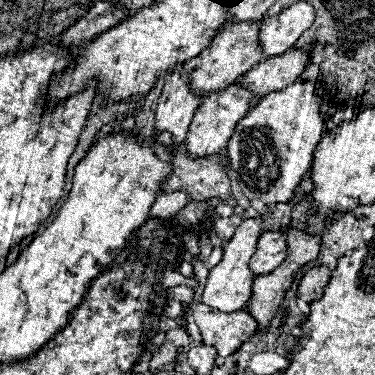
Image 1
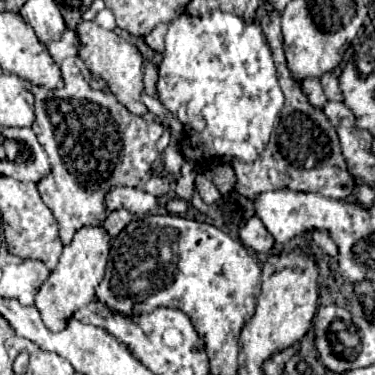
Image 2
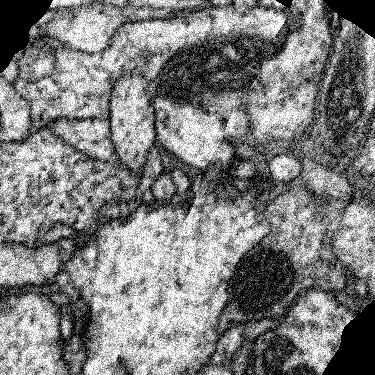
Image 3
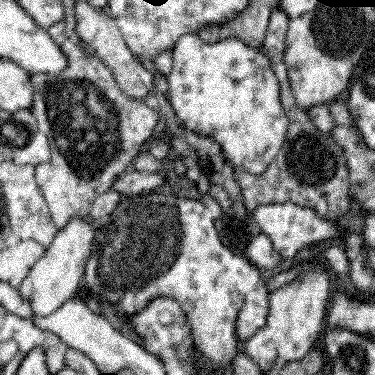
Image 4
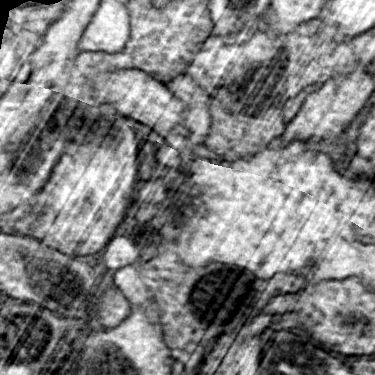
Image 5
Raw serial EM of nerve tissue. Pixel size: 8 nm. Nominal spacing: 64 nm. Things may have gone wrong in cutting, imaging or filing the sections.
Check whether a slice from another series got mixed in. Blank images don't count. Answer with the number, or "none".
1

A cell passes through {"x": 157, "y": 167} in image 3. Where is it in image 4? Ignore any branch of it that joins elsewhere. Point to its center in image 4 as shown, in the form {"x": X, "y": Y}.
{"x": 104, "y": 204}

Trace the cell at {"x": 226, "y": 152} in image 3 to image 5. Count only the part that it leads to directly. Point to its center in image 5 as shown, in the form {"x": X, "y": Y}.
{"x": 155, "y": 191}

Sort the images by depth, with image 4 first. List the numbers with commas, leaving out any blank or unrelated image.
4, 2, 5, 3

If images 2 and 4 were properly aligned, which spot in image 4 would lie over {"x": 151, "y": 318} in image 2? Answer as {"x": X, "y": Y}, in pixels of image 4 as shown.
{"x": 143, "y": 298}

